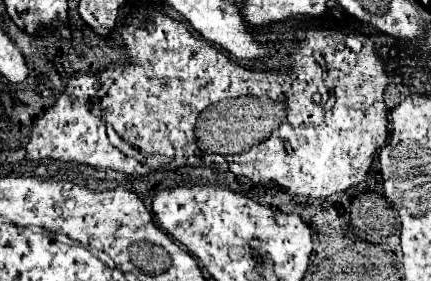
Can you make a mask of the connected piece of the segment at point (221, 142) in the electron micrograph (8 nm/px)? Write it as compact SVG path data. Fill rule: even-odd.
M238 96L216 104L210 104L196 122L198 148L208 154L240 154L246 148L270 138L270 132L286 122L286 104L282 100L270 98L250 98Z

